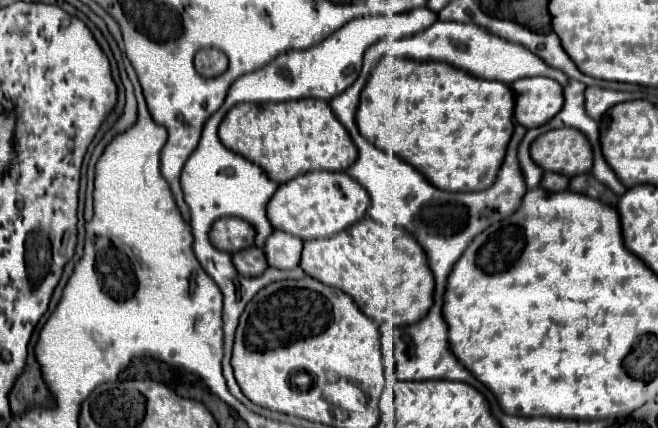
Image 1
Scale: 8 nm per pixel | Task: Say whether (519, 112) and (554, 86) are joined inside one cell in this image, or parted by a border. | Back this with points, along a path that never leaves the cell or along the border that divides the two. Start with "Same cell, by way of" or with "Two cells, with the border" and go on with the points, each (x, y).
Same cell, by way of (520, 115), (533, 117)

